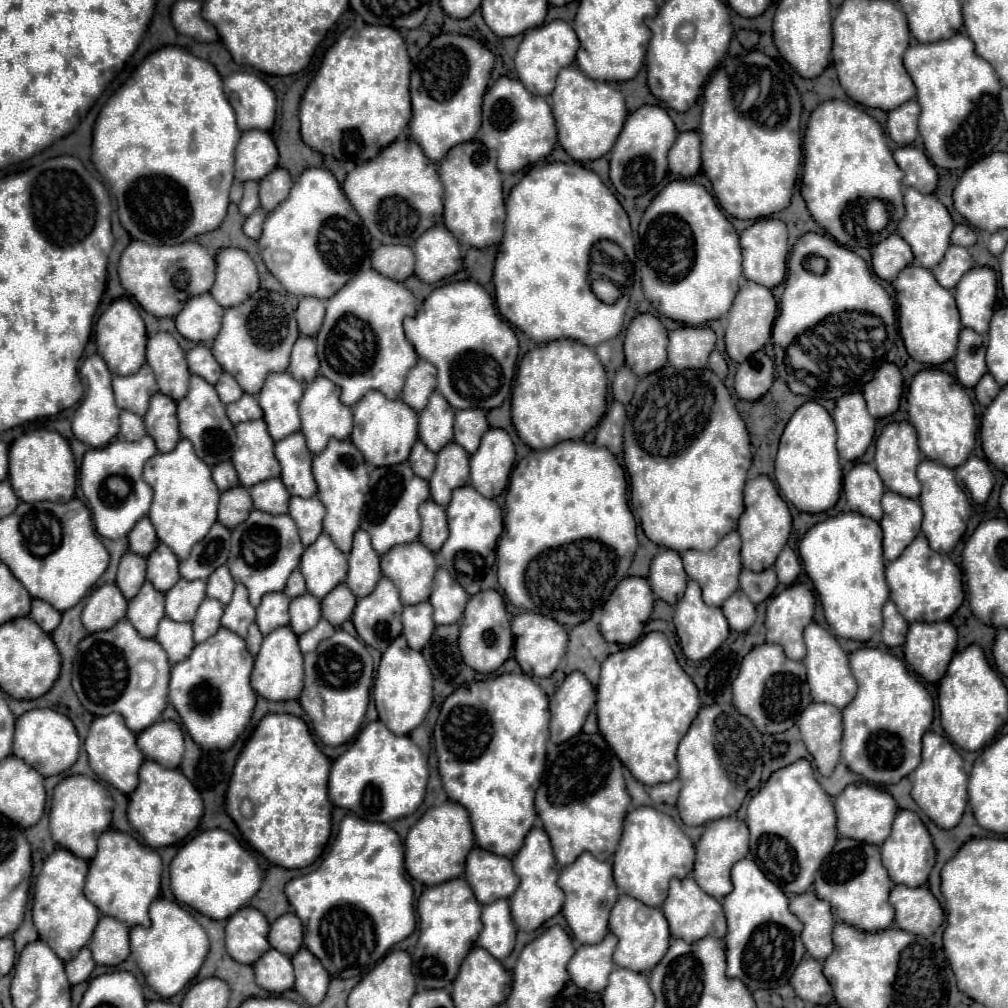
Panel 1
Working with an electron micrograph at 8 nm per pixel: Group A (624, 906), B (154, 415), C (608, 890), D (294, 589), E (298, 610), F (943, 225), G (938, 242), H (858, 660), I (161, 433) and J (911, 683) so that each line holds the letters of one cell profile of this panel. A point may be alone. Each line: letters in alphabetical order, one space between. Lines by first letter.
A
B I
C
D
E
F G
H J

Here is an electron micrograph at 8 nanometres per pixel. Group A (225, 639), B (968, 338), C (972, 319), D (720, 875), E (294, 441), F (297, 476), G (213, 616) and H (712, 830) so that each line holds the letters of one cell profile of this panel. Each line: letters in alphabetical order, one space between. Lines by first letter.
A
B
C
D H
E F
G

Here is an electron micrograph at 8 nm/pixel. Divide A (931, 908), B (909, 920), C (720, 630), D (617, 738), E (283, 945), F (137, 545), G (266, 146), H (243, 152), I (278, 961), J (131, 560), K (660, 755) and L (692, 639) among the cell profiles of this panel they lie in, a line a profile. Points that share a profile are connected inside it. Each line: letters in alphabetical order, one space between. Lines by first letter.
A B
C L
D K
E
F
G H
I
J

